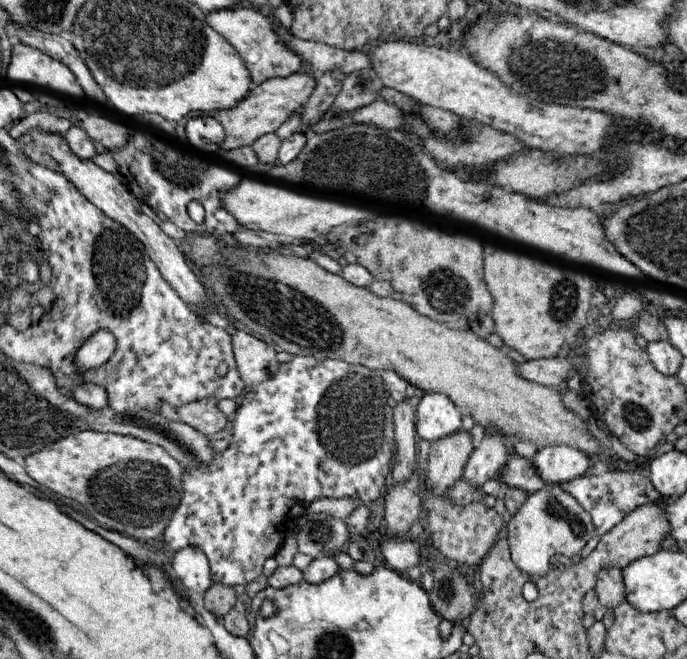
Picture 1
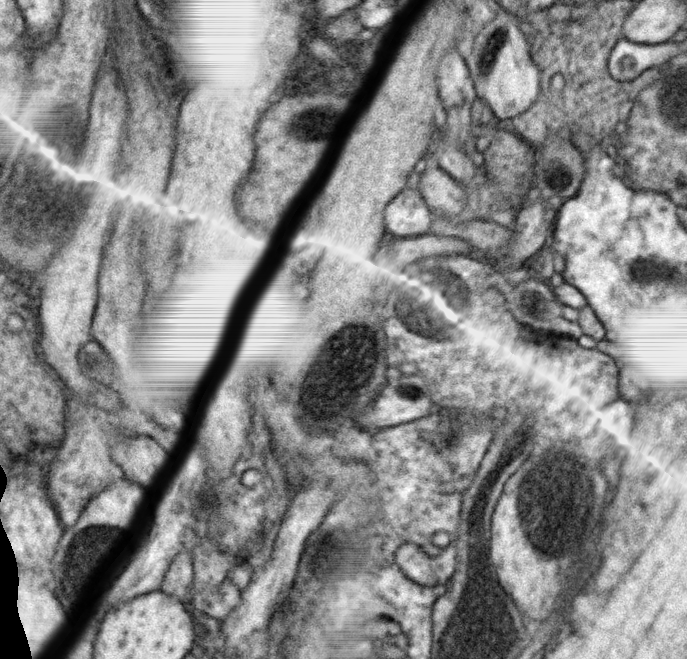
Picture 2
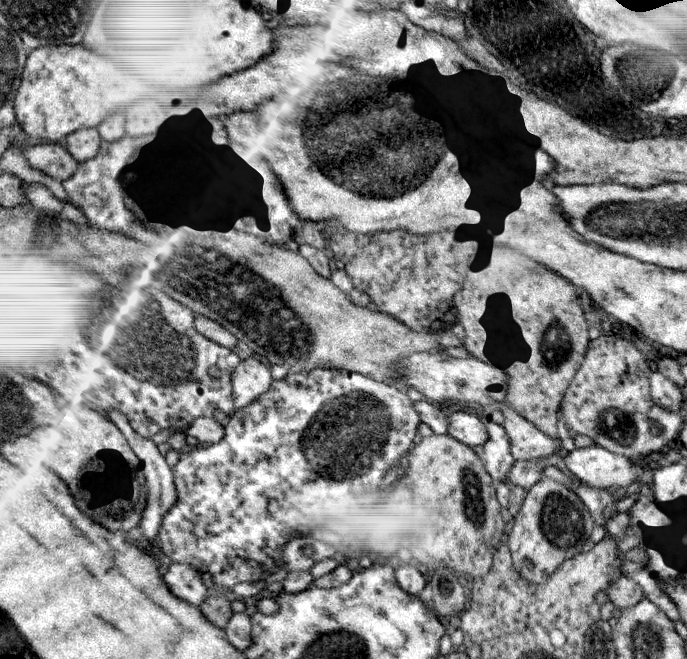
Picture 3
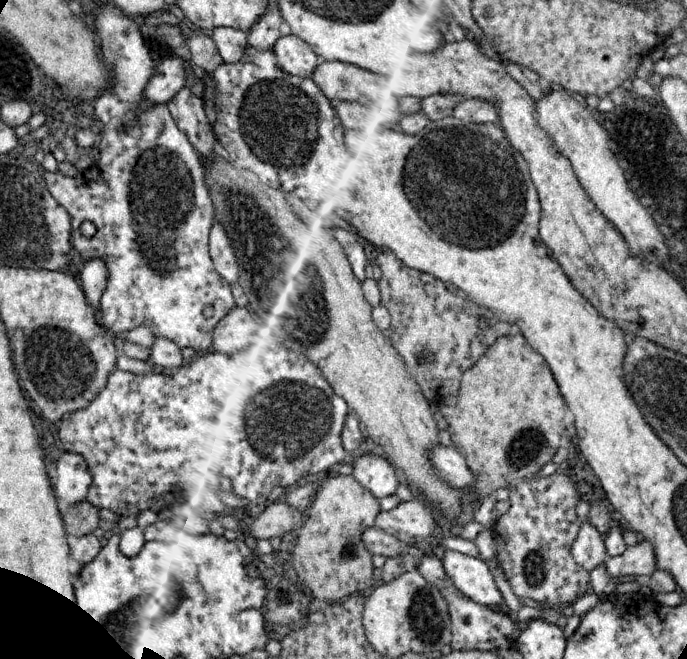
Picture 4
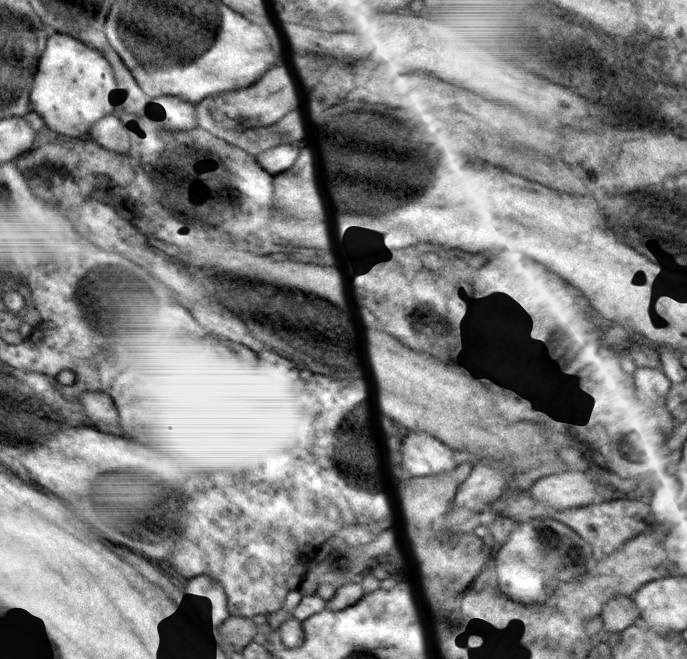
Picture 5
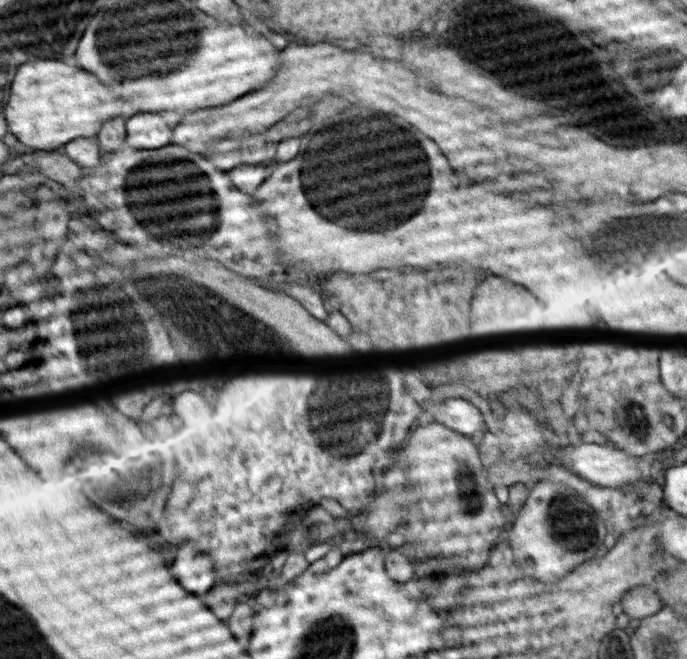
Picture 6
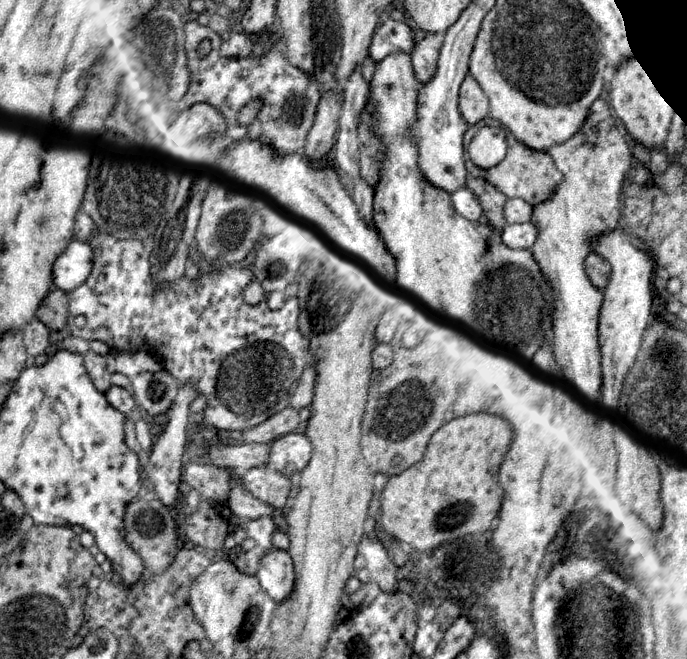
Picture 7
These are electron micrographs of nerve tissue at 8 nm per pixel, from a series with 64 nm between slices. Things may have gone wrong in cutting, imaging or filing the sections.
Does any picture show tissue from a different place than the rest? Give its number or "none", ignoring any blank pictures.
none

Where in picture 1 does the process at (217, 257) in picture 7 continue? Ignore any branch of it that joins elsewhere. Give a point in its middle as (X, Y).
(203, 414)

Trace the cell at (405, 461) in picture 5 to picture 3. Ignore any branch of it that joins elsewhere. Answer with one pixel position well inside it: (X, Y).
(468, 428)

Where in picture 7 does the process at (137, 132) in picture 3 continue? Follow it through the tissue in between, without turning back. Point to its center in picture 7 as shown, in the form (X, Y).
(473, 106)

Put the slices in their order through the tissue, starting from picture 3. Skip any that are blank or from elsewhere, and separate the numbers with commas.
3, 6, 4, 5, 1, 2, 7

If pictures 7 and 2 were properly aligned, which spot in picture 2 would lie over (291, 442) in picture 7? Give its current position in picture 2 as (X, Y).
(399, 228)

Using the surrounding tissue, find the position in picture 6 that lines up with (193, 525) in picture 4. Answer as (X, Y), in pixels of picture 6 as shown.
(332, 556)

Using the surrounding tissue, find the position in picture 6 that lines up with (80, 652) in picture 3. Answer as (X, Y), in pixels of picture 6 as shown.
(95, 651)

